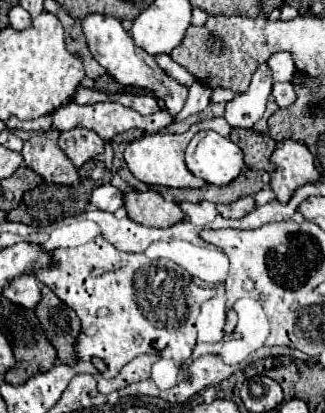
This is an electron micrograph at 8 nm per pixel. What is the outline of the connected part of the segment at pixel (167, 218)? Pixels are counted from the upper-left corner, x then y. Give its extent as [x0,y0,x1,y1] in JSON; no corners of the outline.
[125,191,185,227]

